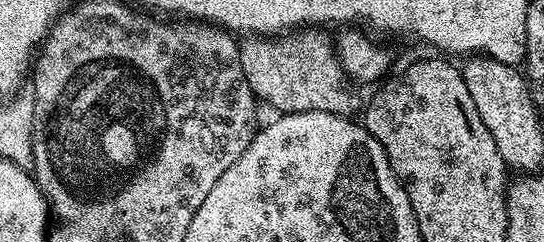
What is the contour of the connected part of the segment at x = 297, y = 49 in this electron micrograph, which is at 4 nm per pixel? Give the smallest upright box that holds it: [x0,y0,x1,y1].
[239,29,361,117]

